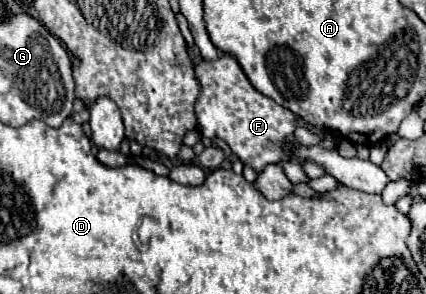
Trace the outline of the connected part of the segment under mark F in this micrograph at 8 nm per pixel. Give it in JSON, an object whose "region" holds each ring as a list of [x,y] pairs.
{"region":[[[221,54],[221,58],[215,62],[199,60],[195,64],[195,74],[201,84],[201,96],[197,100],[195,114],[199,122],[199,132],[203,136],[223,138],[233,154],[257,172],[263,170],[263,166],[267,164],[277,164],[283,158],[289,158],[281,150],[281,142],[285,138],[295,140],[295,116],[287,108],[257,92],[233,56]]]}

